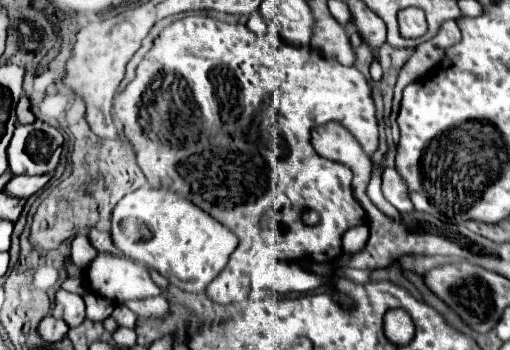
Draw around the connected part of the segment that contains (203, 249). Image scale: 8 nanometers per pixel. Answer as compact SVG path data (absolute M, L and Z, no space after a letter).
M149 182L139 190L135 190L133 194L127 194L125 198L119 200L119 204L113 210L113 230L111 232L113 232L115 248L119 248L125 256L157 270L173 286L185 292L203 292L209 286L209 282L225 268L229 254L237 248L237 242L239 242L231 230L227 230L223 224L213 220L201 208L197 208L183 196L169 192L167 188L153 188Z

